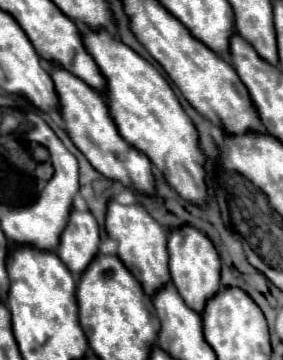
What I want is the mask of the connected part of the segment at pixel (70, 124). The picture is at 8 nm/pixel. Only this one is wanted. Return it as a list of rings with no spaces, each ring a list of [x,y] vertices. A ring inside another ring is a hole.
[[[50,62],[50,76],[58,94],[58,106],[60,114],[66,126],[66,132],[72,140],[72,144],[88,158],[88,162],[106,178],[118,180],[124,186],[132,190],[140,190],[146,194],[154,192],[154,174],[152,174],[152,162],[134,146],[130,146],[116,130],[110,114],[108,104],[104,102],[104,96],[98,94],[98,90],[90,88],[84,80],[70,74],[66,68],[62,68],[56,62]]]

